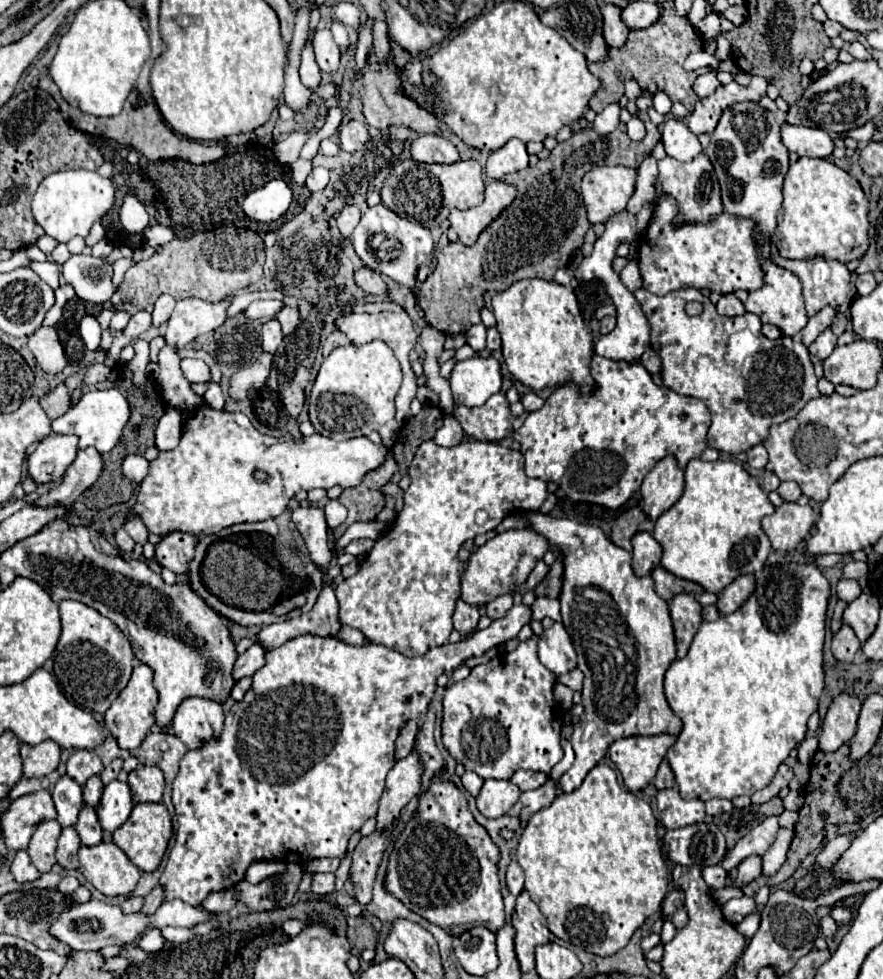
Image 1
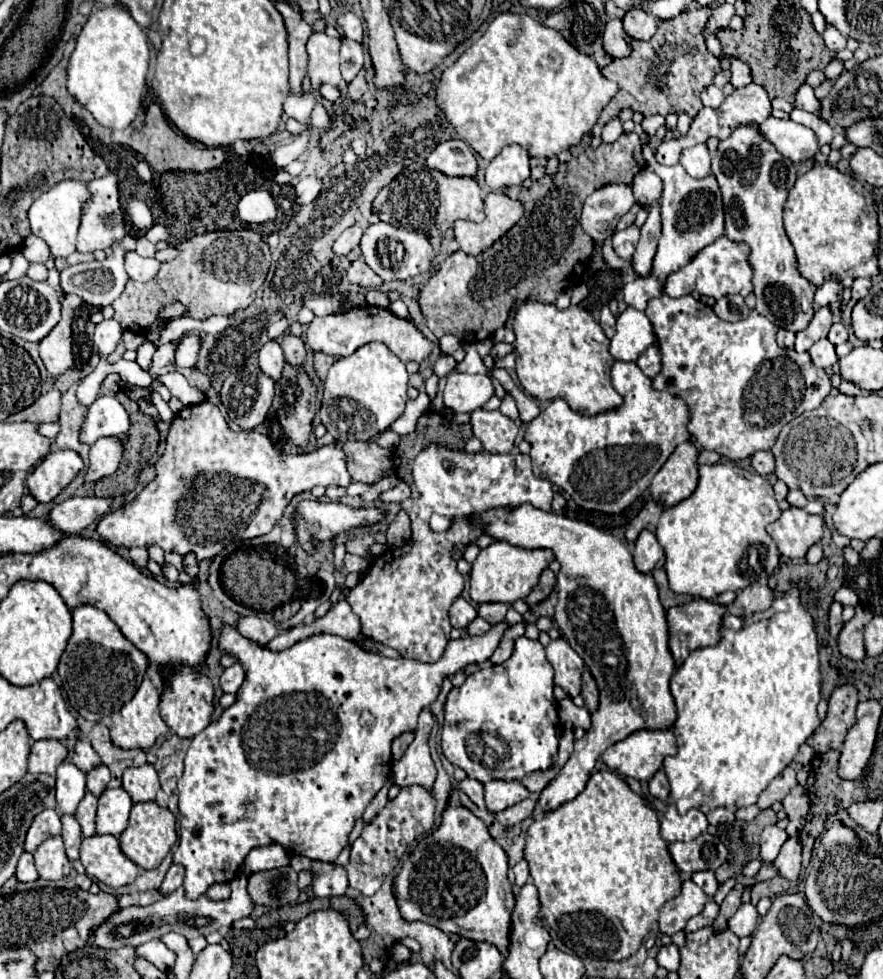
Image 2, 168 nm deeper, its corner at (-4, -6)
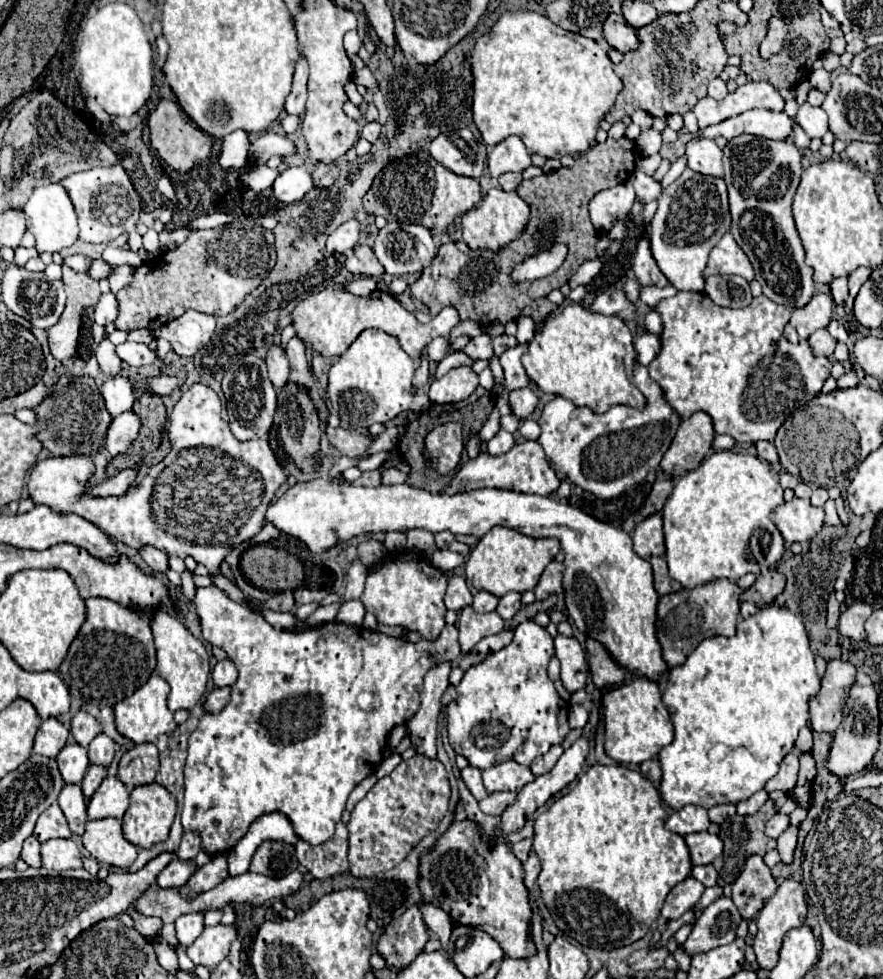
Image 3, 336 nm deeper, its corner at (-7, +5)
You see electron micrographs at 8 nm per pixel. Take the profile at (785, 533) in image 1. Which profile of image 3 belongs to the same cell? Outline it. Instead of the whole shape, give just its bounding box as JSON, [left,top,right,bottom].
[772,499,824,541]

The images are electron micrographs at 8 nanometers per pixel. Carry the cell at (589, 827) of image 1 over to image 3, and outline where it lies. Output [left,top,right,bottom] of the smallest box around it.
[534,765,690,949]

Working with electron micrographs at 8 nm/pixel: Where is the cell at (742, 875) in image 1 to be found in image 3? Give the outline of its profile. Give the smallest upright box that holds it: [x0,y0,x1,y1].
[682,897,742,957]

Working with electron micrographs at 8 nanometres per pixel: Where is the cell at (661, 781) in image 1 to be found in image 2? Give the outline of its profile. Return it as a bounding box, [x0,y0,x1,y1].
[649,770,671,800]

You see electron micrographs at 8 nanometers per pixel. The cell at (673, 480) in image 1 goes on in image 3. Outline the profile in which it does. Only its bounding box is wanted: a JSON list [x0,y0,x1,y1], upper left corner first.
[662,411,714,477]

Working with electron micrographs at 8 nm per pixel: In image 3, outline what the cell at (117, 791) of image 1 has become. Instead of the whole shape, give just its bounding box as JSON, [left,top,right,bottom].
[88,777,128,819]

